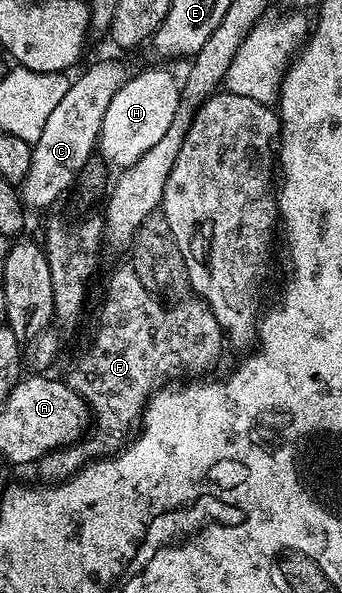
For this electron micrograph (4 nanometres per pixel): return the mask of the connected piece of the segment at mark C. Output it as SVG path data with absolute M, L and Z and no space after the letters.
M101 60L91 65L77 80L70 83L66 95L59 100L54 111L47 116L47 121L40 133L39 140L35 142L31 158L31 167L27 176L19 184L21 201L30 209L45 208L57 201L80 177L80 173L94 157L102 130L103 117L106 116L107 107L115 92L119 90L127 77L127 71L117 62Z

